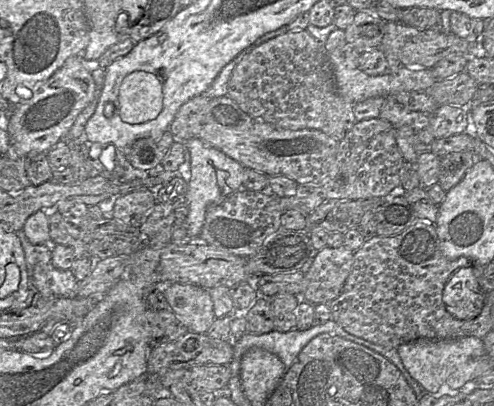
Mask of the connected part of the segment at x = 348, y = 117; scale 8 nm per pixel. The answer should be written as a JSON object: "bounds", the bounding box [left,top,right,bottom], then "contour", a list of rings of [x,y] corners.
{"bounds":[227,29,357,142],"contour":[[[306,29],[288,31],[278,35],[247,54],[231,74],[227,95],[244,112],[257,120],[283,129],[320,130],[338,142],[357,122],[354,116],[354,104],[345,100],[336,89],[325,45],[315,39]]]}

